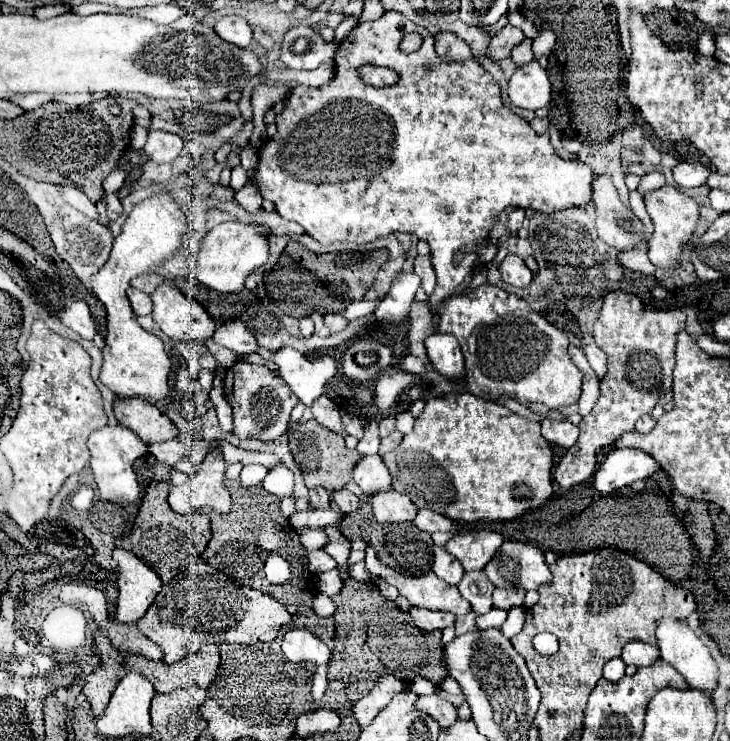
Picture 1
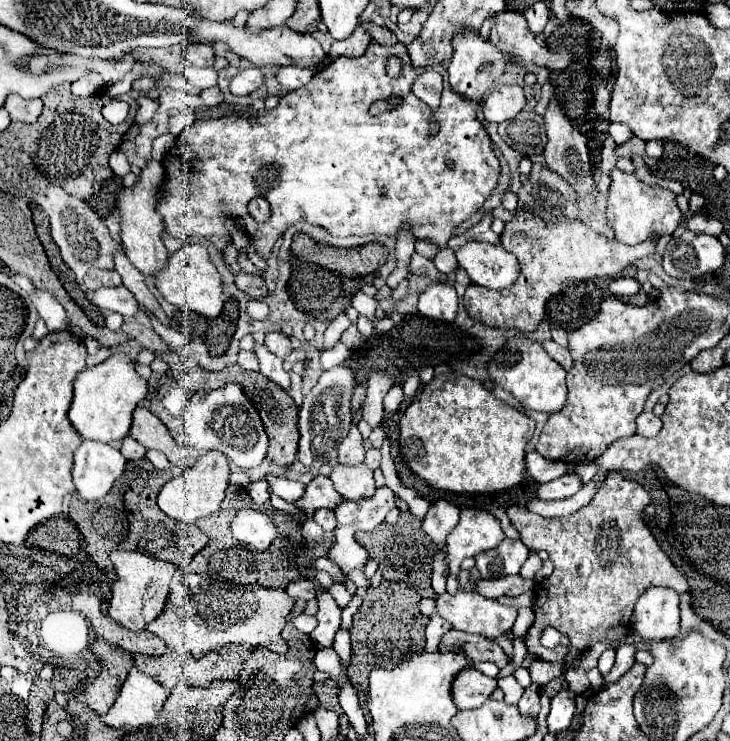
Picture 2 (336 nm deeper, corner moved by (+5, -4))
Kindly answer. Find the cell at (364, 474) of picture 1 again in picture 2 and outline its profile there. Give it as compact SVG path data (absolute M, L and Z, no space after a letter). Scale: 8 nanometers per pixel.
M353 424L347 438L341 440L339 444L339 462L341 464L359 464L365 458L365 448L363 448L363 436Z

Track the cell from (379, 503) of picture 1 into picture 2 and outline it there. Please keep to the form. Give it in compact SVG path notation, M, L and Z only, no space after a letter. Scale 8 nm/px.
M337 464L331 470L329 478L333 480L335 490L345 500L361 500L361 498L367 498L375 492L373 470L369 470L365 464L357 464L357 466Z

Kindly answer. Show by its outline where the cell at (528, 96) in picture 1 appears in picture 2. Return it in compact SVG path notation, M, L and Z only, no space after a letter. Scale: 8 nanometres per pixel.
M497 86L483 100L481 114L485 122L503 122L515 118L525 106L525 94L521 86Z

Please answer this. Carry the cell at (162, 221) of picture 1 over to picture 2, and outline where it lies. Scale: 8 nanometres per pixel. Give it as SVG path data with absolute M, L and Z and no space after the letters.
M113 354L105 362L85 368L75 380L73 402L67 412L71 426L83 440L113 442L129 434L131 414L135 406L147 396L147 380L135 372L135 364L125 354Z

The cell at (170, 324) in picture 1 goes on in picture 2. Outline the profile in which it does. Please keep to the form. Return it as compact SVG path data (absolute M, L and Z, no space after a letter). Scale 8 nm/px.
M151 160L141 170L139 182L133 184L131 188L123 188L117 196L117 210L121 212L121 246L127 258L131 260L131 264L139 272L151 278L155 278L155 274L167 264L167 258L169 258L169 252L165 250L161 240L161 234L165 230L163 216L159 216L155 208L155 194L159 192L159 182L163 180L163 174L165 174L165 168L161 166L161 162Z

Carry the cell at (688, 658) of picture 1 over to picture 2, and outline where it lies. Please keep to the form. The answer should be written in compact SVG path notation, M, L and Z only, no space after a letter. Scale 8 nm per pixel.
M647 588L635 604L631 630L643 638L679 636L679 594L671 588Z

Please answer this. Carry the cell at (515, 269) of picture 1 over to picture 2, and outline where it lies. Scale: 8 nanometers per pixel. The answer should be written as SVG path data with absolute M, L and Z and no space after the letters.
M471 240L457 248L455 256L457 264L465 268L471 282L491 290L509 288L519 276L517 258L499 244Z

